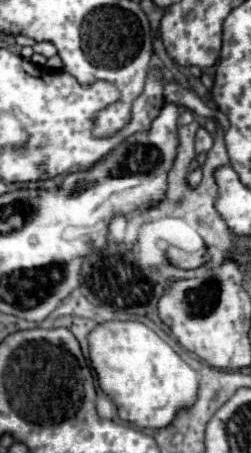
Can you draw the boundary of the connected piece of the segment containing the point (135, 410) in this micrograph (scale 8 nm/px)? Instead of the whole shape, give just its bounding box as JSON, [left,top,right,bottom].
[88,321,198,429]

